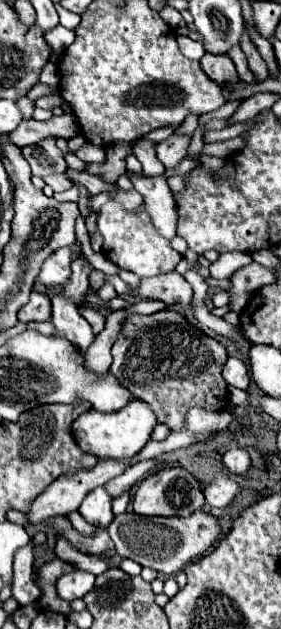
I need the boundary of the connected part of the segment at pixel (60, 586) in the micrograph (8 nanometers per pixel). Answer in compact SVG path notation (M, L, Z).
M73 571L73 573L65 573L57 579L57 595L63 601L73 601L73 599L81 599L85 593L89 593L93 589L95 583L95 575L87 573L87 571Z

